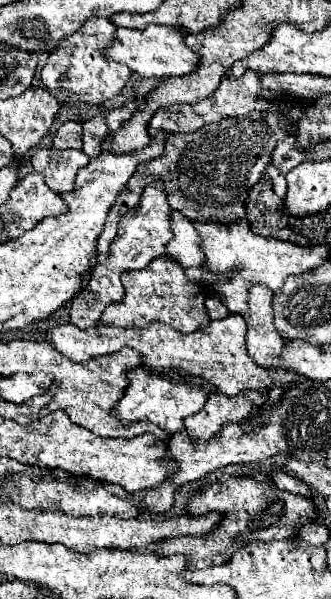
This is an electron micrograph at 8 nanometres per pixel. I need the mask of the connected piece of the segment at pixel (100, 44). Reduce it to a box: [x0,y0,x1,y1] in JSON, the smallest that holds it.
[40,19,130,105]

